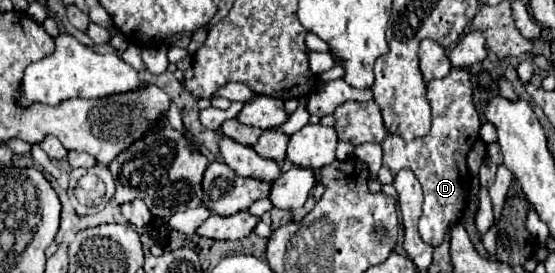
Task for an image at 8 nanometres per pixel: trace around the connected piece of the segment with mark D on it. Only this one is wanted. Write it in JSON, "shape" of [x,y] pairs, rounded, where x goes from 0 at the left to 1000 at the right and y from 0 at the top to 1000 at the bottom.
{"shape":[[[818,249],[804,286],[771,300],[771,374],[778,388],[778,476],[764,505],[728,520],[714,491],[699,491],[688,520],[692,608],[717,637],[724,615],[746,630],[764,689],[764,784],[753,813],[753,842],[764,886],[789,901],[804,857],[811,813],[832,791],[843,725],[843,615],[840,564],[861,513],[865,432],[850,381],[850,308],[840,256]]]}

